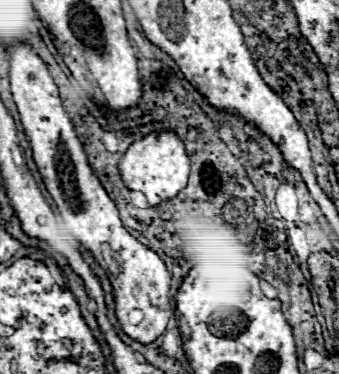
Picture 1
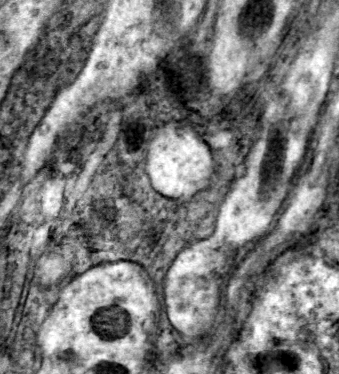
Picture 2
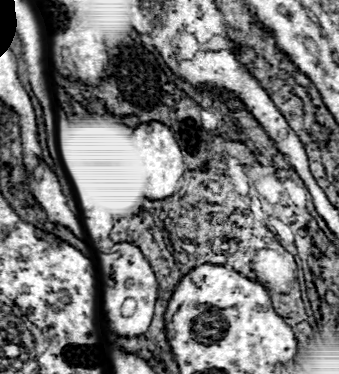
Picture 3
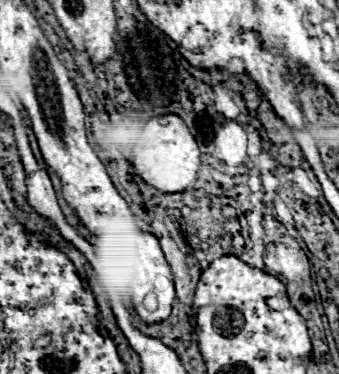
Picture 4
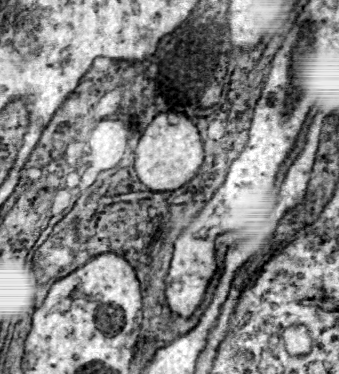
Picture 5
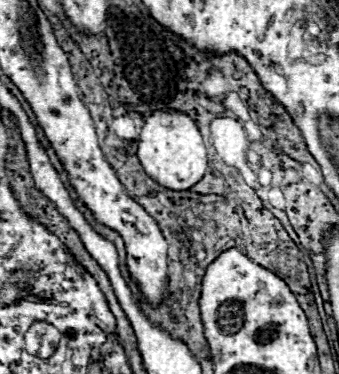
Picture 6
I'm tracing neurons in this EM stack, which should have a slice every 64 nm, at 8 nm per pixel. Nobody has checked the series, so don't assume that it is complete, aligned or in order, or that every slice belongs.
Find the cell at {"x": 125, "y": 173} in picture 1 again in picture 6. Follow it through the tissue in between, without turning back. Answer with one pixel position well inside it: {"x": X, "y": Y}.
{"x": 170, "y": 148}

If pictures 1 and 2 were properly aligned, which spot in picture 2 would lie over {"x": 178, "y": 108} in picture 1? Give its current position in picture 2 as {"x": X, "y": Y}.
{"x": 160, "y": 108}

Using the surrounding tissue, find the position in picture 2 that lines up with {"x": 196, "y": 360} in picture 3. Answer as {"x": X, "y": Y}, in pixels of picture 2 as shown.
{"x": 121, "y": 353}

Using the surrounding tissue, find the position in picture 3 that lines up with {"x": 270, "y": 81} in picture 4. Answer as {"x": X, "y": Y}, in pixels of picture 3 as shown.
{"x": 254, "y": 86}

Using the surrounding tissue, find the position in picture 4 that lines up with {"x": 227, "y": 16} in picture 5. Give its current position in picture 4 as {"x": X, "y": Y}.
{"x": 111, "y": 16}

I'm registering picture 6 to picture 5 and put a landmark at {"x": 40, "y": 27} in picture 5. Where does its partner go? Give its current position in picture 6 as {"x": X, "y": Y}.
{"x": 298, "y": 27}

